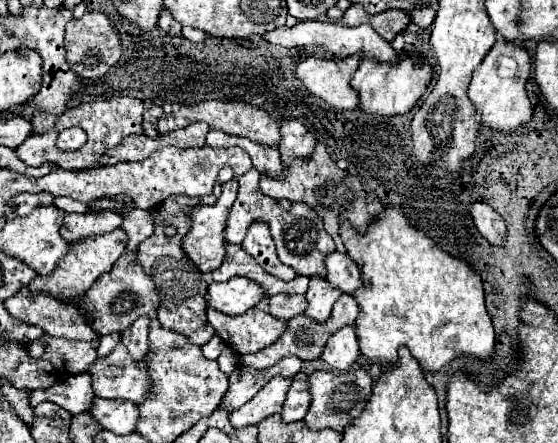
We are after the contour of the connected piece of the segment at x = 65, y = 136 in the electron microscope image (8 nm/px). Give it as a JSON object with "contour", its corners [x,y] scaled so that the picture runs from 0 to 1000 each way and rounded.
{"contour":[[[125,287],[125,291],[108,296],[104,318],[100,318],[100,332],[108,341],[129,341],[129,336],[147,332],[151,318],[154,318],[154,300],[143,287]]]}

